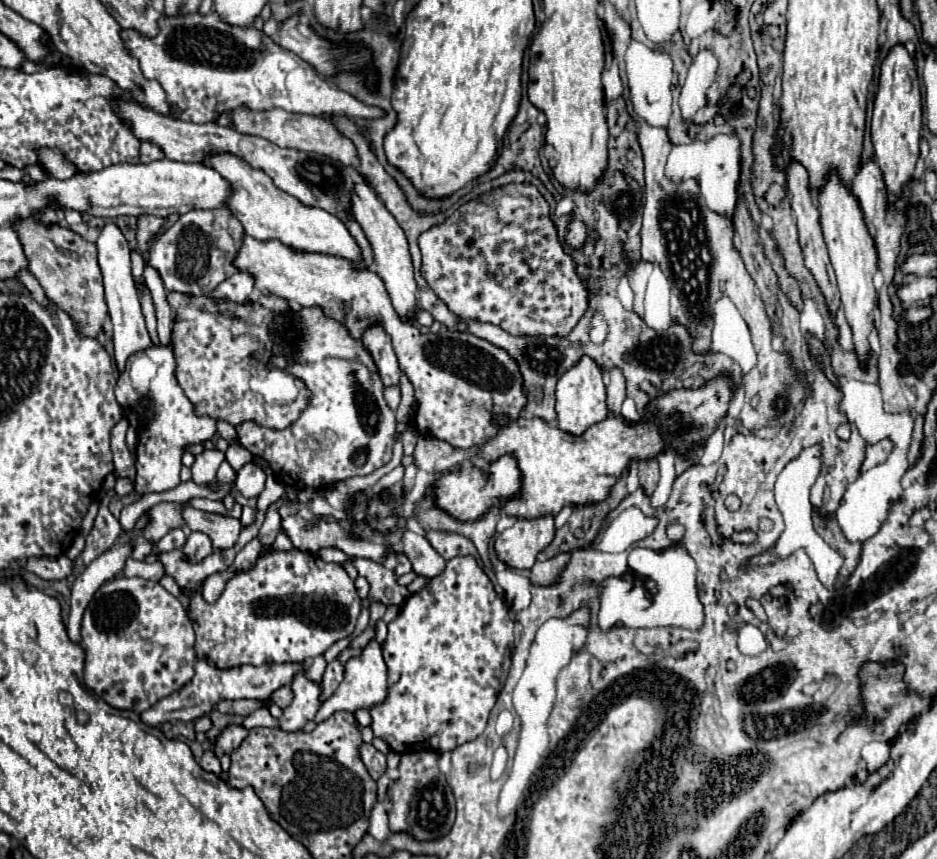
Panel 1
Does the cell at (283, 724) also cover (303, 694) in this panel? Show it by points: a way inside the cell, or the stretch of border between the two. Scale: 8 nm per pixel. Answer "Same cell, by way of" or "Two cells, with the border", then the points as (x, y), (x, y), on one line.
Same cell, by way of (290, 725)

